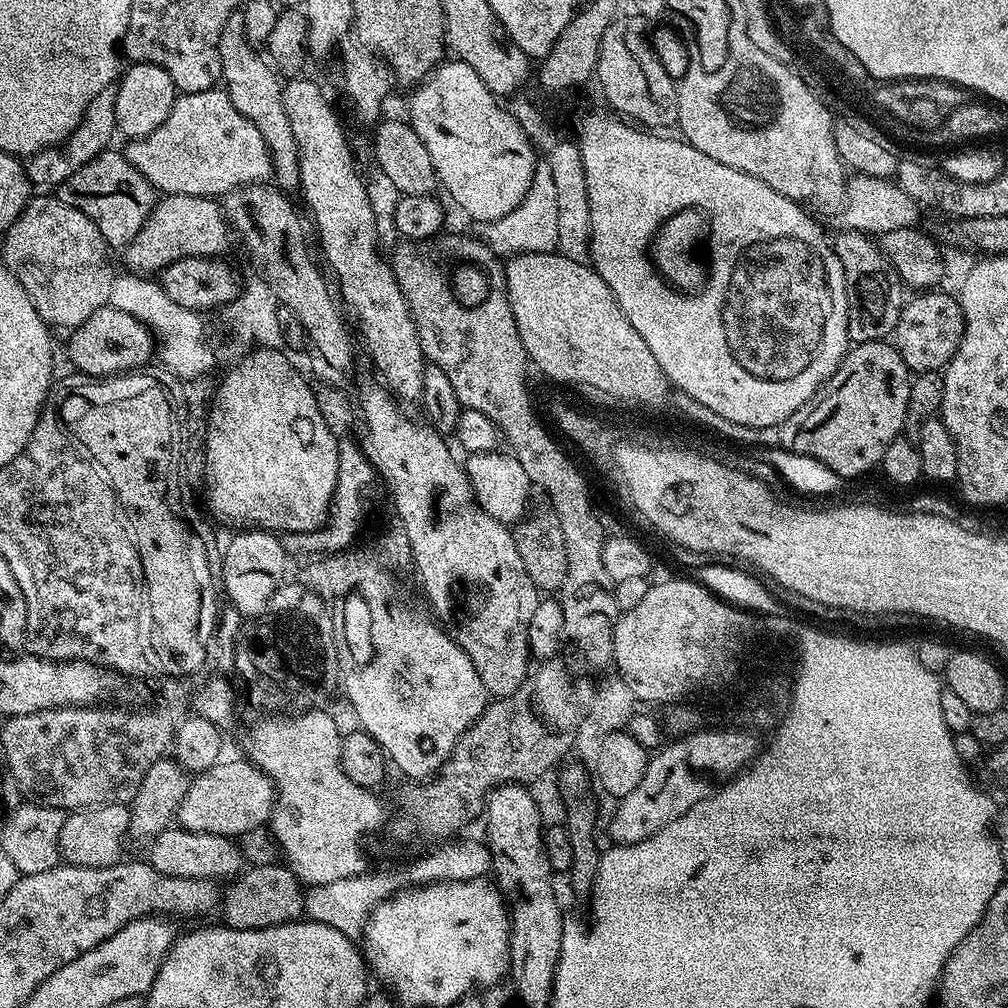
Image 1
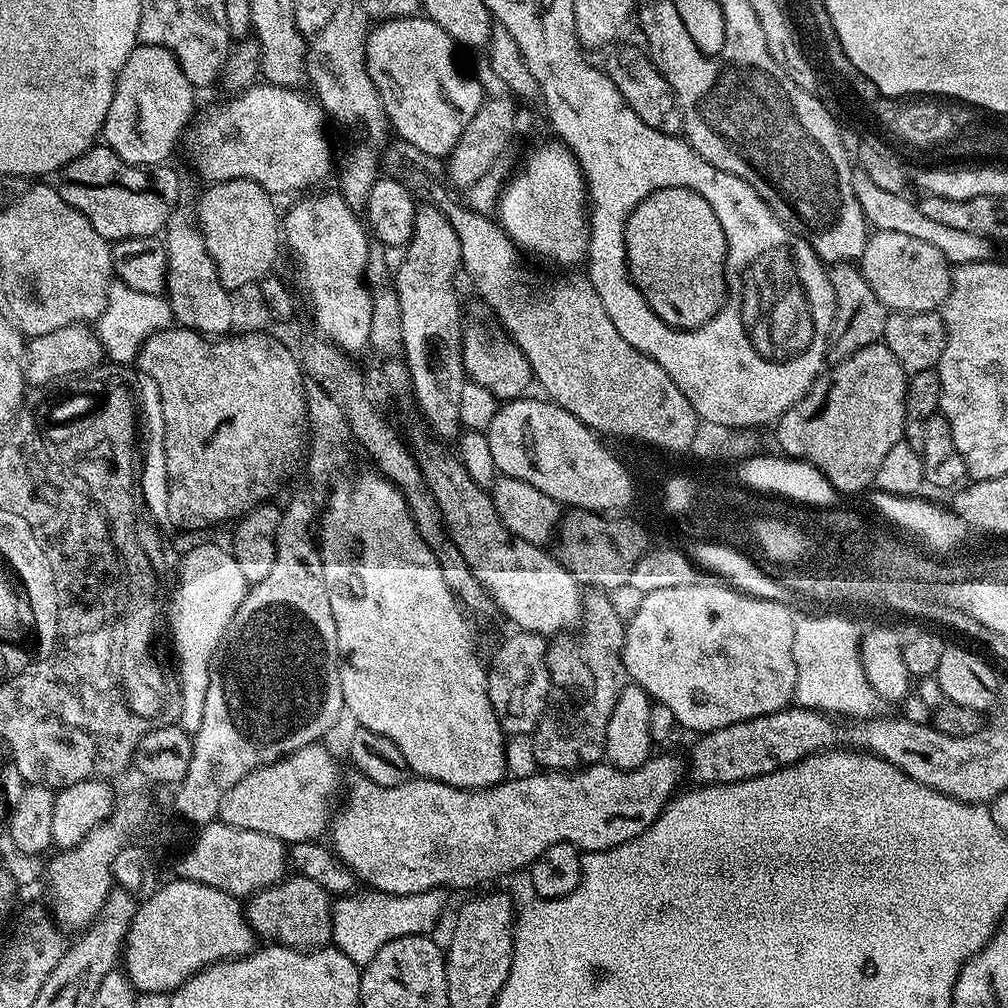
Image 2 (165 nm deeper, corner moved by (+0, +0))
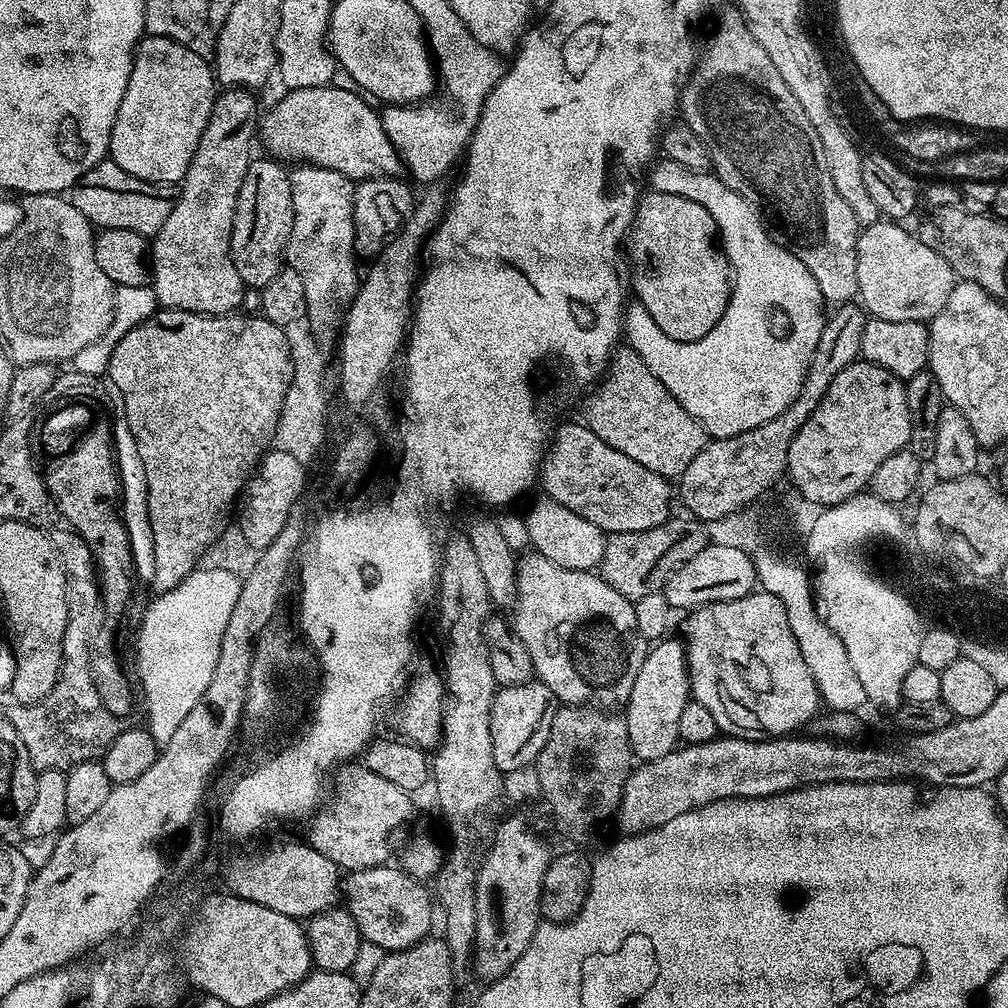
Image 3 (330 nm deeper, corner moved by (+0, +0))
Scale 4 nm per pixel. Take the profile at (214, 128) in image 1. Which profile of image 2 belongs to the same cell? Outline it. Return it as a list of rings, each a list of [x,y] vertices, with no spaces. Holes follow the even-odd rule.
[[[257,82],[252,85],[252,87],[247,88],[245,92],[237,92],[235,94],[229,95],[227,98],[228,100],[224,100],[221,102],[220,105],[217,106],[217,108],[208,108],[205,110],[204,113],[197,115],[195,119],[191,121],[190,127],[187,129],[186,132],[186,144],[188,140],[188,156],[190,159],[192,159],[192,164],[194,167],[197,168],[198,171],[201,172],[202,175],[205,176],[205,181],[208,182],[219,182],[222,180],[249,180],[250,182],[258,182],[258,186],[262,186],[263,188],[266,189],[267,192],[271,192],[273,194],[279,194],[279,192],[296,192],[299,193],[301,190],[299,188],[304,188],[307,186],[307,184],[312,184],[315,182],[315,180],[324,180],[327,178],[328,175],[331,174],[333,175],[334,172],[334,158],[332,162],[332,144],[330,141],[328,141],[328,136],[326,133],[324,133],[324,122],[326,123],[326,115],[324,112],[324,109],[320,107],[320,105],[317,103],[315,99],[311,95],[308,96],[303,96],[303,91],[294,89],[294,88],[279,88],[278,86],[274,86],[273,84],[269,84],[267,82]]]

